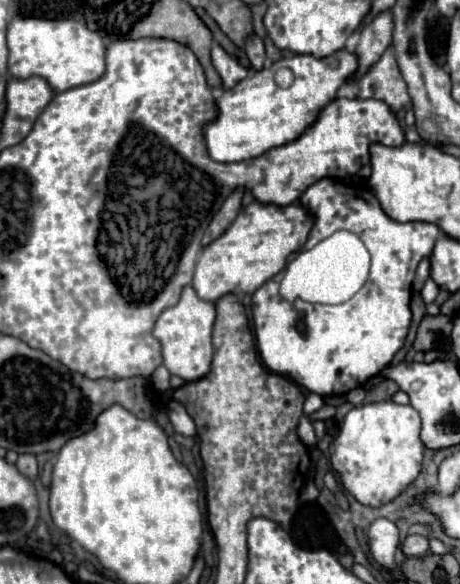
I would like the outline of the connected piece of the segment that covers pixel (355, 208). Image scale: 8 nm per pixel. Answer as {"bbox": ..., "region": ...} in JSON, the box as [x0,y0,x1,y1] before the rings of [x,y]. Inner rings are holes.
{"bbox":[253,178,441,396],"region":[[[323,178],[299,198],[303,206],[315,216],[315,226],[307,238],[305,244],[317,244],[323,238],[331,236],[337,230],[349,230],[357,234],[369,254],[371,254],[371,274],[365,286],[353,296],[351,300],[337,304],[337,306],[325,306],[325,304],[309,304],[309,302],[287,302],[279,294],[279,274],[267,280],[255,294],[253,294],[253,324],[255,324],[255,338],[257,338],[257,348],[261,354],[263,364],[277,374],[283,374],[297,382],[299,386],[305,386],[307,390],[319,394],[319,396],[345,396],[351,390],[363,386],[369,378],[377,376],[383,368],[389,366],[393,360],[395,352],[403,346],[407,338],[407,330],[411,324],[411,310],[409,310],[409,300],[411,300],[411,282],[415,278],[417,264],[421,258],[429,256],[435,240],[439,238],[441,230],[435,224],[429,222],[395,222],[391,220],[375,194],[367,188],[367,184],[349,184],[333,178]]]}

